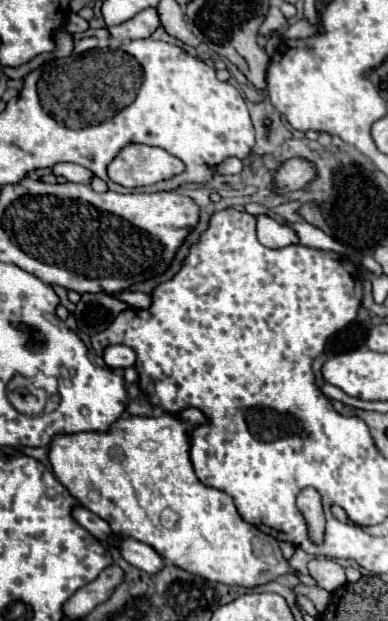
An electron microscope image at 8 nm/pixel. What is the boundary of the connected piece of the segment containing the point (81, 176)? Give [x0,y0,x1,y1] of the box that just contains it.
[51,164,93,184]

